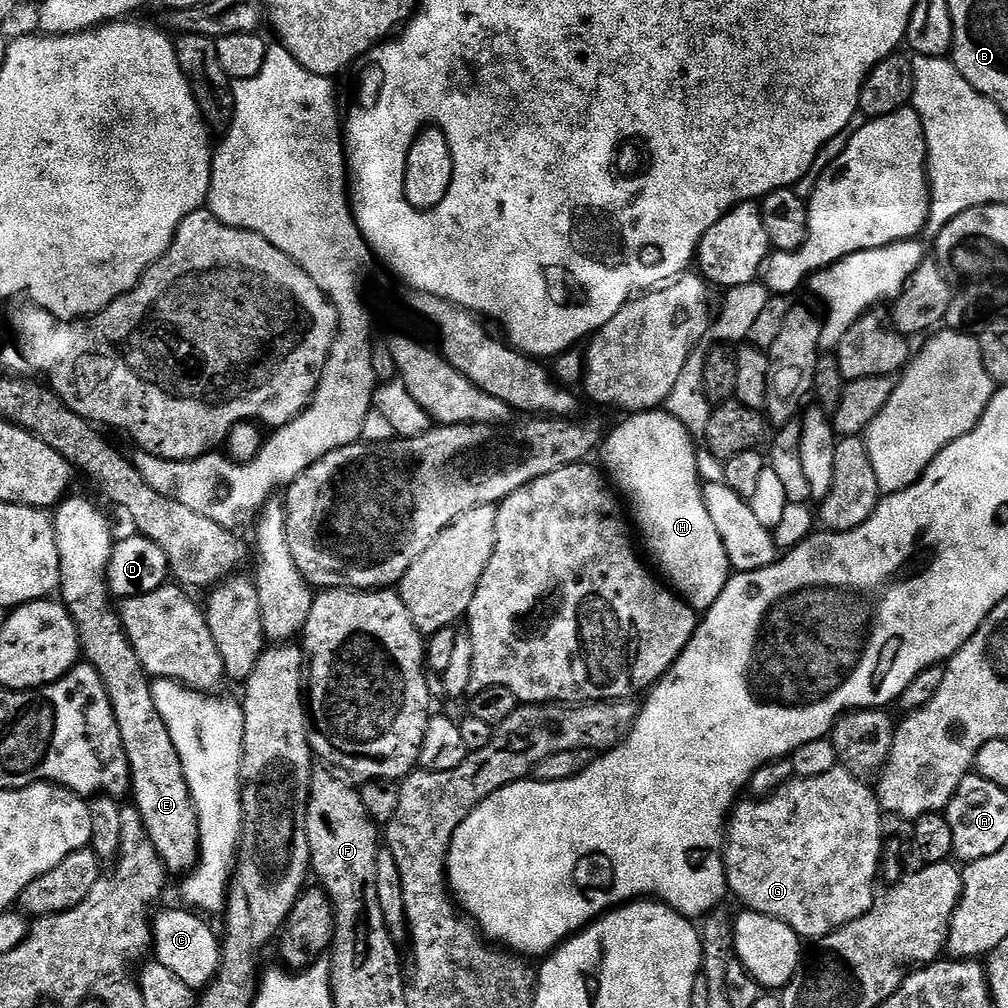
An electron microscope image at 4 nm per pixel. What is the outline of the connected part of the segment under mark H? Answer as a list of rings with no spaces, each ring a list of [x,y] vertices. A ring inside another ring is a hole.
[[[668,410],[638,412],[624,419],[628,420],[622,421],[609,436],[607,433],[603,441],[603,471],[622,496],[624,491],[623,499],[632,503],[632,512],[636,515],[635,531],[636,528],[640,531],[640,540],[645,548],[643,551],[646,556],[648,551],[647,559],[654,568],[656,563],[655,571],[661,577],[665,576],[663,579],[684,603],[689,604],[696,613],[703,614],[710,606],[714,606],[714,602],[718,602],[722,590],[728,585],[730,565],[722,538],[718,538],[718,530],[714,530],[714,522],[710,522],[710,514],[706,510],[700,468],[696,465],[696,448],[692,445],[695,444],[694,438],[686,426],[682,426],[680,419]]]

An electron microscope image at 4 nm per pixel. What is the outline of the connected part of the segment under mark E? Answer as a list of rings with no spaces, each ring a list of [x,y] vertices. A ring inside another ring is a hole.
[[[74,494],[62,499],[55,506],[54,523],[60,559],[58,596],[76,624],[83,659],[91,664],[106,686],[106,694],[110,698],[110,706],[118,722],[118,730],[122,734],[128,769],[132,775],[130,796],[136,799],[133,800],[134,807],[139,810],[142,822],[146,826],[146,834],[150,834],[150,842],[154,842],[154,850],[158,850],[165,868],[172,874],[176,872],[187,874],[196,867],[196,862],[200,858],[198,814],[192,801],[190,786],[186,782],[186,774],[182,770],[182,758],[178,750],[174,750],[174,738],[170,738],[170,730],[166,730],[166,722],[162,722],[162,714],[158,714],[158,706],[154,706],[152,680],[145,672],[142,662],[138,662],[138,654],[132,649],[128,633],[124,630],[124,623],[120,621],[114,597],[108,590],[108,567],[114,543],[112,524],[108,521],[107,514],[90,497]]]

